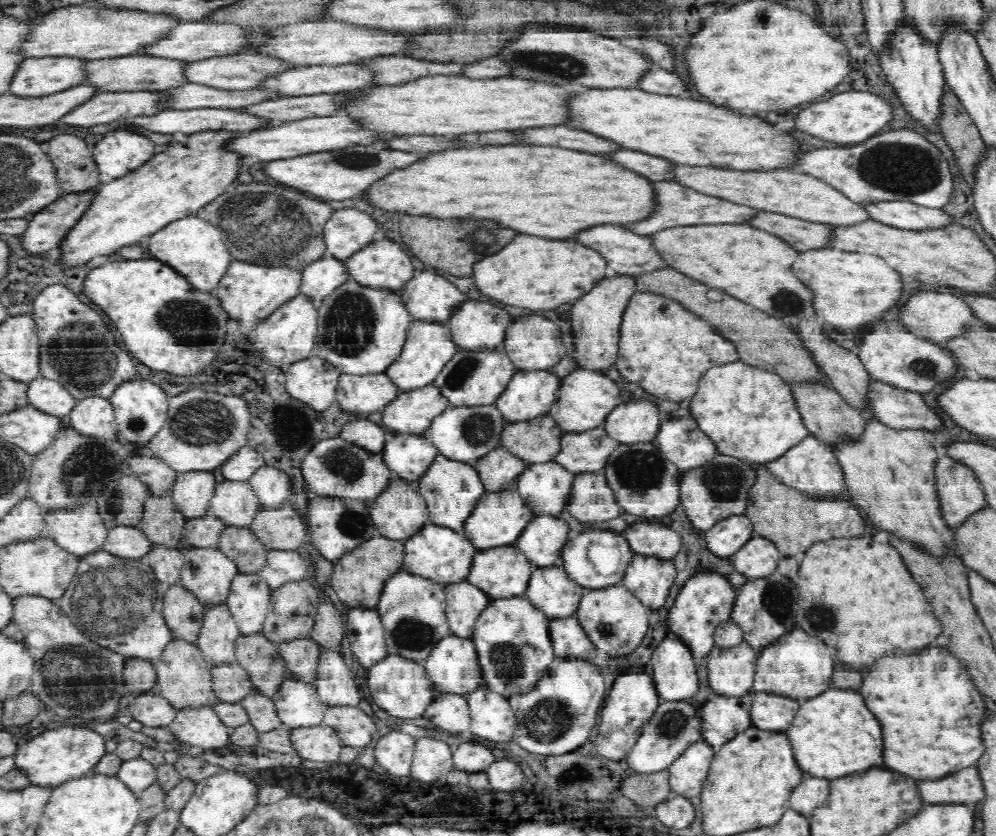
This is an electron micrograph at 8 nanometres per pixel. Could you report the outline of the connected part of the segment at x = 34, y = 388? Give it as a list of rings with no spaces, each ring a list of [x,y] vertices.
[[[40,376],[28,384],[28,402],[48,414],[67,419],[77,399],[60,382]]]

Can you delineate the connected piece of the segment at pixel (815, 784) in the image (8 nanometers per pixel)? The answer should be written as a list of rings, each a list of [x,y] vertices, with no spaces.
[[[804,778],[800,782],[800,786],[796,786],[796,790],[792,792],[790,798],[790,806],[794,810],[798,810],[800,814],[808,816],[812,814],[820,804],[826,802],[830,792],[830,780],[826,778]]]

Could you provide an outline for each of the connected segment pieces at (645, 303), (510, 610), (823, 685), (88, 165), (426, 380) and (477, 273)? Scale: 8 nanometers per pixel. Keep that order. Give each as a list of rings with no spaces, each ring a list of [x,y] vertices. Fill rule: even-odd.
[[[637,290],[632,295],[624,314],[620,348],[615,362],[616,368],[629,383],[637,384],[650,394],[668,400],[682,400],[693,396],[697,391],[700,378],[703,378],[707,370],[738,359],[739,352],[735,344],[728,341],[714,323],[702,319],[702,316],[696,315],[682,302],[678,302],[668,294],[652,291]]]
[[[524,594],[520,595],[491,599],[476,619],[471,636],[483,670],[483,680],[492,690],[506,697],[530,690],[544,676],[546,666],[555,657],[548,630],[550,617]]]
[[[796,628],[790,634],[786,633],[778,640],[760,648],[750,690],[754,693],[784,694],[790,698],[812,698],[830,688],[832,672],[834,660],[826,644],[820,638],[814,638],[804,630]]]
[[[58,134],[46,142],[63,193],[98,186],[99,170],[88,144],[72,134]]]
[[[414,319],[407,331],[406,343],[398,358],[385,370],[402,391],[432,384],[444,365],[457,352],[449,322]]]
[[[532,234],[516,236],[504,250],[475,264],[472,276],[476,287],[490,298],[532,310],[554,308],[577,301],[606,276],[607,260],[597,250],[576,240],[552,240]]]

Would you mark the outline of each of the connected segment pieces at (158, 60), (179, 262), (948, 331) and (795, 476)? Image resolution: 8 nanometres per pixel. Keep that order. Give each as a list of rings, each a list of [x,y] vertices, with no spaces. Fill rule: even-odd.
[[[138,52],[128,56],[118,56],[103,59],[89,60],[87,82],[95,84],[103,92],[116,91],[168,91],[180,88],[189,82],[188,67],[193,62],[178,60],[177,58],[162,58],[154,54]]]
[[[196,213],[188,214],[149,235],[146,256],[158,259],[183,274],[198,290],[212,291],[230,264],[228,252],[220,230],[200,218]]]
[[[936,291],[918,292],[912,295],[910,300],[903,306],[901,325],[907,327],[919,338],[932,342],[946,342],[960,334],[966,334],[972,330],[972,322],[978,320],[976,311],[962,296],[951,293],[939,293]]]
[[[810,434],[798,443],[778,458],[765,463],[765,465],[784,484],[804,490],[804,492],[812,494],[814,497],[840,495],[847,486],[845,485],[845,474],[839,459],[836,458],[835,450]]]

